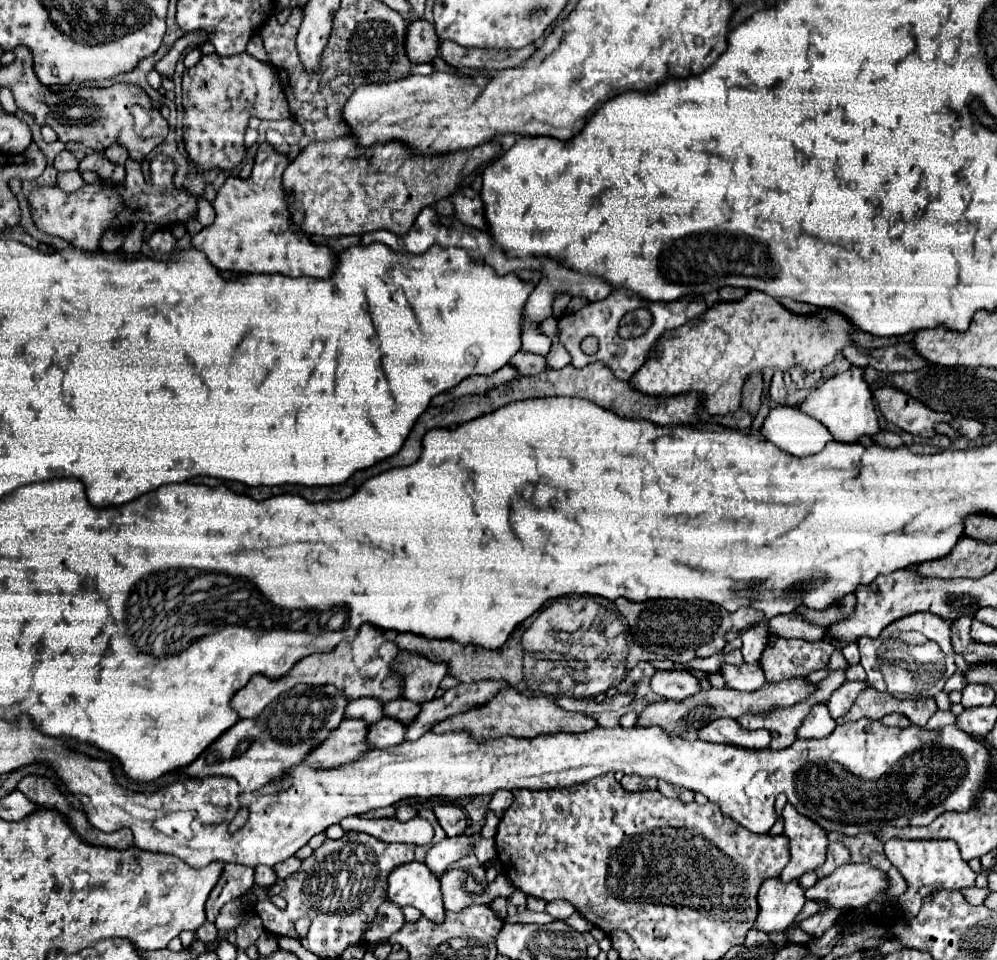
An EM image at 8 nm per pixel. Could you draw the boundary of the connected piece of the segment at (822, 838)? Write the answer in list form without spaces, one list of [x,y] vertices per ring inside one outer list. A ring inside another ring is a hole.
[[[786,803],[784,811],[784,837],[790,847],[790,863],[784,867],[780,879],[792,881],[800,875],[818,869],[826,861],[828,839],[824,829],[814,821],[808,821],[804,815],[796,813],[790,803]]]

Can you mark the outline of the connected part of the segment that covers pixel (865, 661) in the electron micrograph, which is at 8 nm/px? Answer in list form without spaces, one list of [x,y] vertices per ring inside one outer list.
[[[914,613],[888,625],[878,637],[860,637],[860,665],[866,669],[868,685],[892,697],[936,697],[944,683],[956,671],[950,643],[952,621],[932,617],[932,613]]]

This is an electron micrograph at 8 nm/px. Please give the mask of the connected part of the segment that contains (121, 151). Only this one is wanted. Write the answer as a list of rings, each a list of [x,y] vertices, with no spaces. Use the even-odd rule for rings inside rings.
[[[120,145],[108,147],[108,151],[104,151],[104,155],[106,155],[112,163],[126,163],[126,159],[128,159],[128,151],[126,151],[124,147],[120,147]]]

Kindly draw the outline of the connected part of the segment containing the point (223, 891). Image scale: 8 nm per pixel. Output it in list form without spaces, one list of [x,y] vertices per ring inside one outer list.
[[[226,865],[218,885],[212,889],[212,895],[206,901],[206,919],[214,923],[218,911],[224,903],[240,897],[254,885],[254,869],[244,869],[242,865]]]

